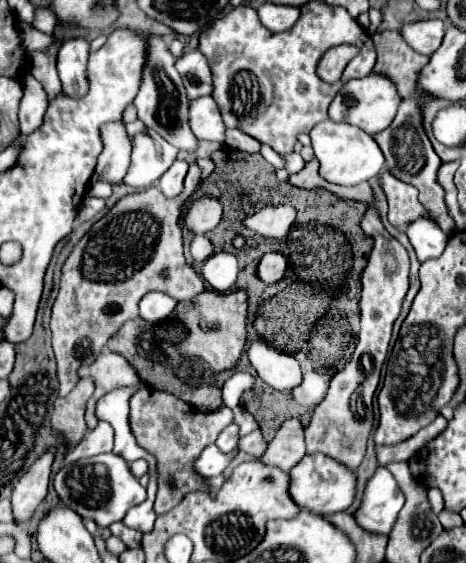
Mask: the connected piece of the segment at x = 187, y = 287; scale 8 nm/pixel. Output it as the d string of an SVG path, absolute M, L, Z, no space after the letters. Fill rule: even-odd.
M191 163L181 195L173 199L161 197L161 191L157 187L149 187L145 191L121 197L109 209L109 213L93 223L91 229L79 239L65 265L61 267L59 295L51 309L51 333L57 359L59 397L65 397L77 385L79 375L93 377L95 393L89 399L85 415L89 427L97 425L97 417L93 411L97 399L117 387L139 383L137 371L125 361L125 357L101 349L127 319L135 319L139 315L137 307L141 297L149 291L163 291L177 301L191 301L205 291L203 279L193 271L191 265L185 263L179 223L181 209L197 187L199 165ZM161 271L167 271L167 277L161 277ZM81 363L91 365L81 367Z

